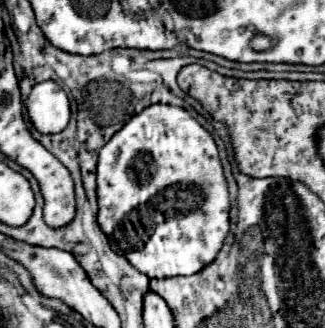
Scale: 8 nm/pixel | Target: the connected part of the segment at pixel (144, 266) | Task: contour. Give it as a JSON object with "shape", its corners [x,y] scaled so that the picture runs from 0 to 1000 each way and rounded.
{"shape":[[[462,320],[412,351],[302,460],[302,686],[382,784],[455,845],[597,838],[658,796],[702,716],[708,601],[652,412],[572,338],[529,320]]]}

